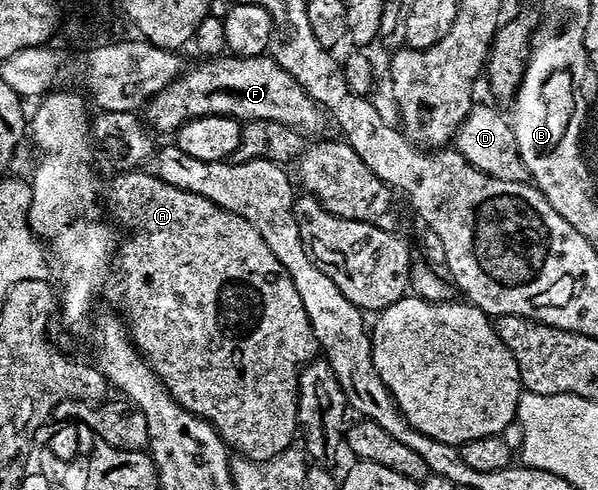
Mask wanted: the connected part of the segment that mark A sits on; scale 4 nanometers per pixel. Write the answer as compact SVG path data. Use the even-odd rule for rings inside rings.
M134 170L132 172L118 171L116 175L117 177L115 177L110 184L107 184L107 192L109 188L109 208L113 211L114 216L112 216L112 219L116 221L118 225L121 223L127 231L134 231L126 238L126 240L124 237L124 239L120 241L119 255L115 260L115 268L118 268L118 270L122 272L121 308L125 311L123 320L127 325L130 340L132 340L133 344L136 346L137 351L144 355L145 361L147 361L153 368L155 375L161 379L161 385L163 385L171 394L171 398L175 398L175 402L179 402L179 406L183 406L191 414L195 414L199 418L206 420L206 422L219 433L221 441L232 449L234 453L244 456L246 460L270 460L271 458L275 458L281 452L287 451L287 449L294 443L295 437L299 432L299 425L297 423L297 387L299 386L301 372L312 360L318 359L319 356L318 343L315 334L312 332L311 322L308 321L307 311L303 308L302 299L299 298L294 283L291 282L291 278L288 277L287 270L279 264L279 259L275 258L270 247L265 243L263 235L259 234L258 230L255 230L255 226L253 226L251 222L245 221L239 214L231 213L226 209L220 208L215 202L209 201L207 198L201 197L197 193L191 193L185 189L180 189L179 186L168 185L167 182L161 181L158 176L153 175L152 171L149 170Z

